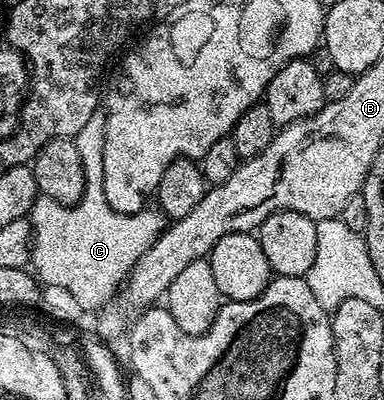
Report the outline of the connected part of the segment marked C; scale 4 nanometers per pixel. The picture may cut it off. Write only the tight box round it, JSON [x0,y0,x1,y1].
[29,112,165,312]

